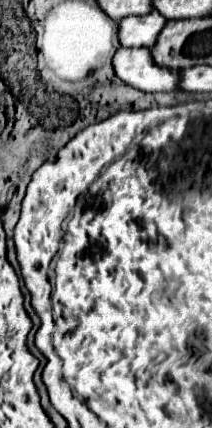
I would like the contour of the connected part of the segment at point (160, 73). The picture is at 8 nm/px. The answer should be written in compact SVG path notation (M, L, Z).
M119 48L113 58L113 68L125 84L143 92L175 90L175 76L181 72L151 64L151 48Z

